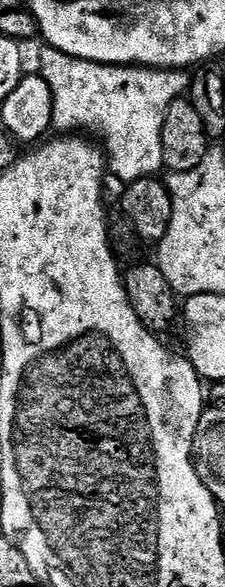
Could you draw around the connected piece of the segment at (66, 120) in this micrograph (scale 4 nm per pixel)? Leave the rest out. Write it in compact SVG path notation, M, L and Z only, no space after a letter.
M47 44L42 48L38 72L54 96L53 129L72 132L74 128L90 128L104 136L106 140L102 144L109 171L113 171L121 183L137 182L161 173L165 167L162 123L170 104L191 89L191 73L185 69L102 65L74 58Z

